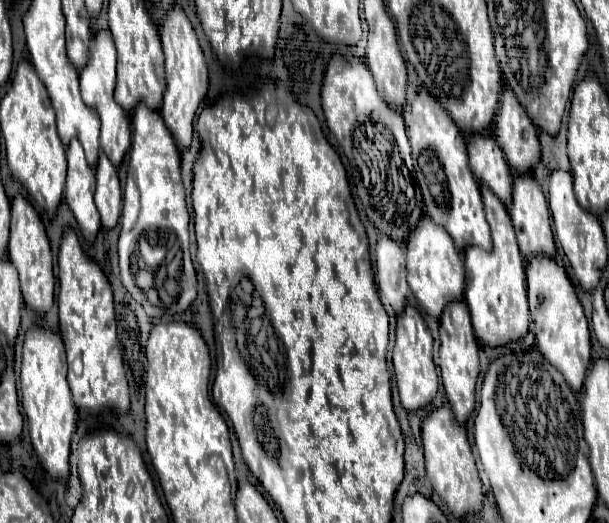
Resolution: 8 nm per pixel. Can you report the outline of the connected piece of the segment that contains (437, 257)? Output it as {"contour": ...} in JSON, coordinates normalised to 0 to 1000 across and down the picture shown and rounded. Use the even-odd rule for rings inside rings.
{"contour":[[[696,411],[683,438],[670,449],[667,461],[670,476],[670,545],[686,572],[686,579],[700,591],[703,602],[719,606],[732,579],[759,572],[762,564],[762,499],[752,484],[742,453],[736,453],[736,442],[726,430],[716,430],[709,415]]]}

